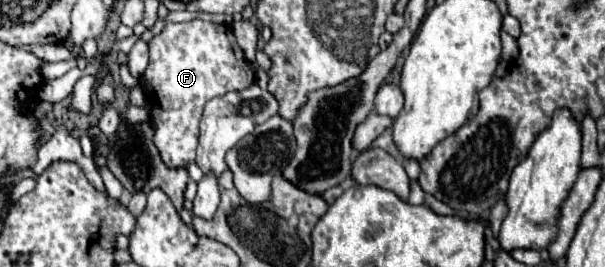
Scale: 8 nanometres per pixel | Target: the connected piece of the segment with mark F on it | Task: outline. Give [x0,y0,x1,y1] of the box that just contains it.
[142,19,254,169]

